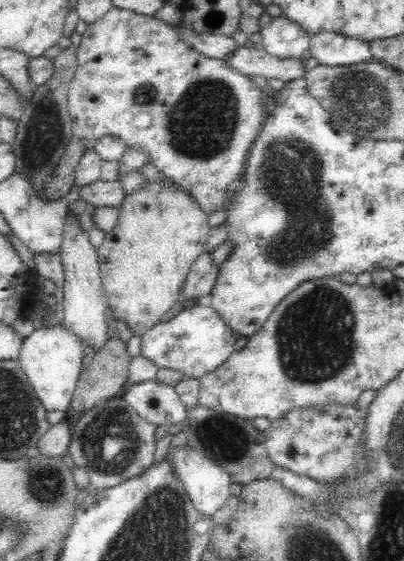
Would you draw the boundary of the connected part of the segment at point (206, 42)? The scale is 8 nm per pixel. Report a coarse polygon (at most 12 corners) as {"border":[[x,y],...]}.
{"border":[[178,28],[180,39],[215,59],[234,54],[232,36]]}

